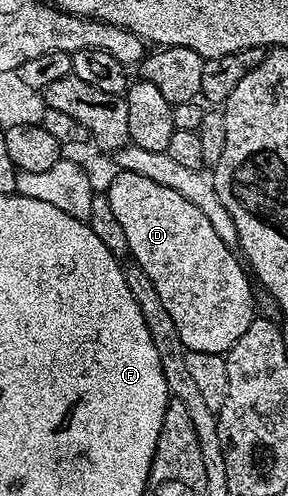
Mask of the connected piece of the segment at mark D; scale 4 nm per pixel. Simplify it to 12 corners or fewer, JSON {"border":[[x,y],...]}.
{"border":[[107,192],[183,345],[224,355],[255,318],[234,248],[183,193]]}

